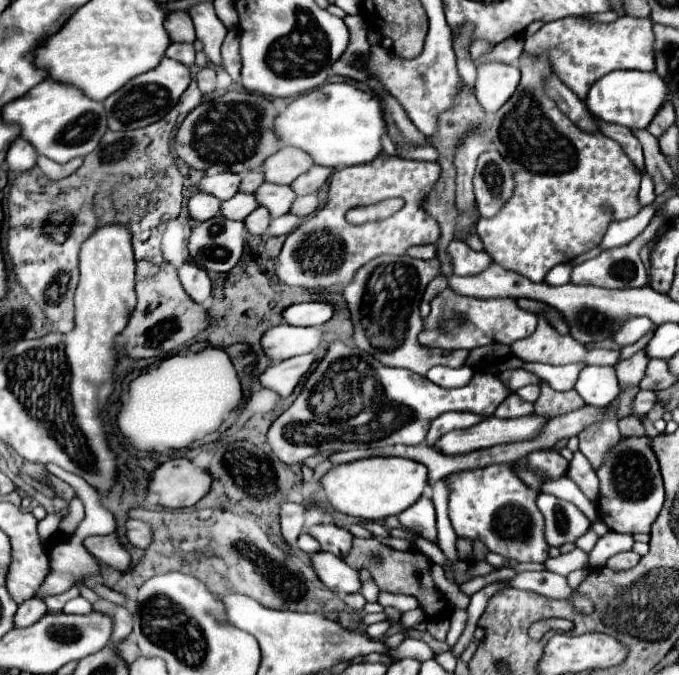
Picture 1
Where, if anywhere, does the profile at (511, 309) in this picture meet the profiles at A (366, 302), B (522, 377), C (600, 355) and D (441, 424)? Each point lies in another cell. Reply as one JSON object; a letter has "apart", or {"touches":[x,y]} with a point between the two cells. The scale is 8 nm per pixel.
{"A":{"touches":[433,346]},"B":"apart","C":{"touches":[528,335]},"D":"apart"}

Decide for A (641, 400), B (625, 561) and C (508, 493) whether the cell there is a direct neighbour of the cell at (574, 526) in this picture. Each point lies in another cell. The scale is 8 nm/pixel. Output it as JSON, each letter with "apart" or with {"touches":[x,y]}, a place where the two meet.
{"A":"apart","B":"apart","C":{"touches":[544,521]}}

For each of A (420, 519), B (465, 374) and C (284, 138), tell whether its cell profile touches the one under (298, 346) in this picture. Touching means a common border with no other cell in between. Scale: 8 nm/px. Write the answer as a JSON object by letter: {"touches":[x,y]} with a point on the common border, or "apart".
{"A":"apart","B":"apart","C":"apart"}

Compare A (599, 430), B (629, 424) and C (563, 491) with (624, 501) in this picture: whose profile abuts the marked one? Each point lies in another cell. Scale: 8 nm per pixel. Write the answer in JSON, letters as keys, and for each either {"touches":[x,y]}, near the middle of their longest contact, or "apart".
{"A":{"touches":[607,452]},"B":{"touches":[634,435]},"C":{"touches":[596,511]}}

